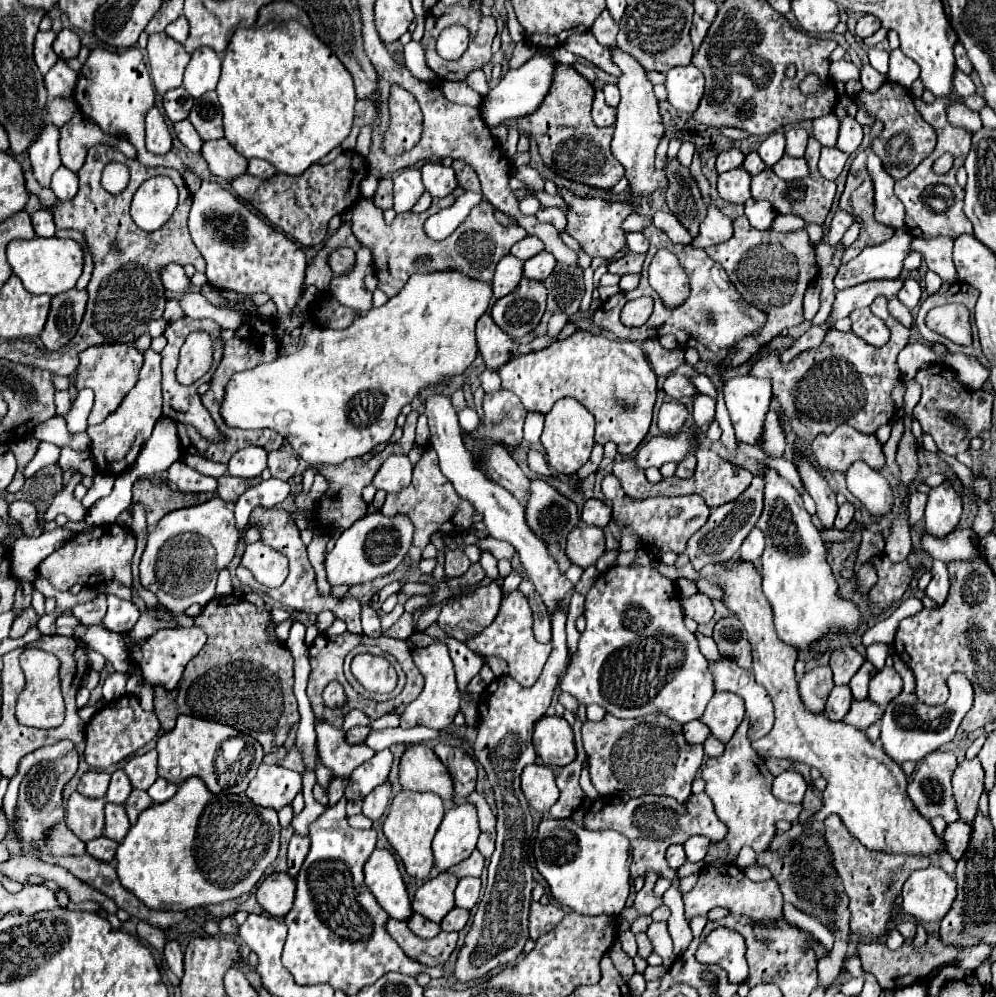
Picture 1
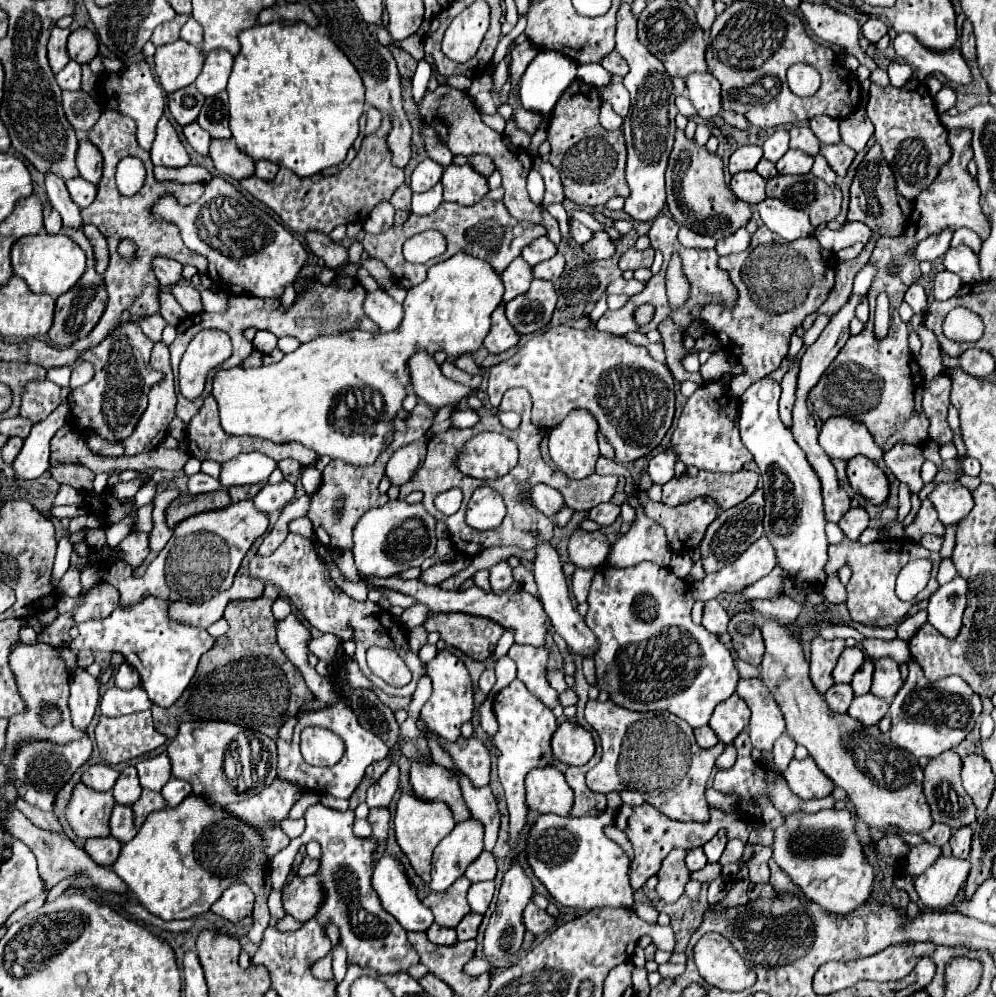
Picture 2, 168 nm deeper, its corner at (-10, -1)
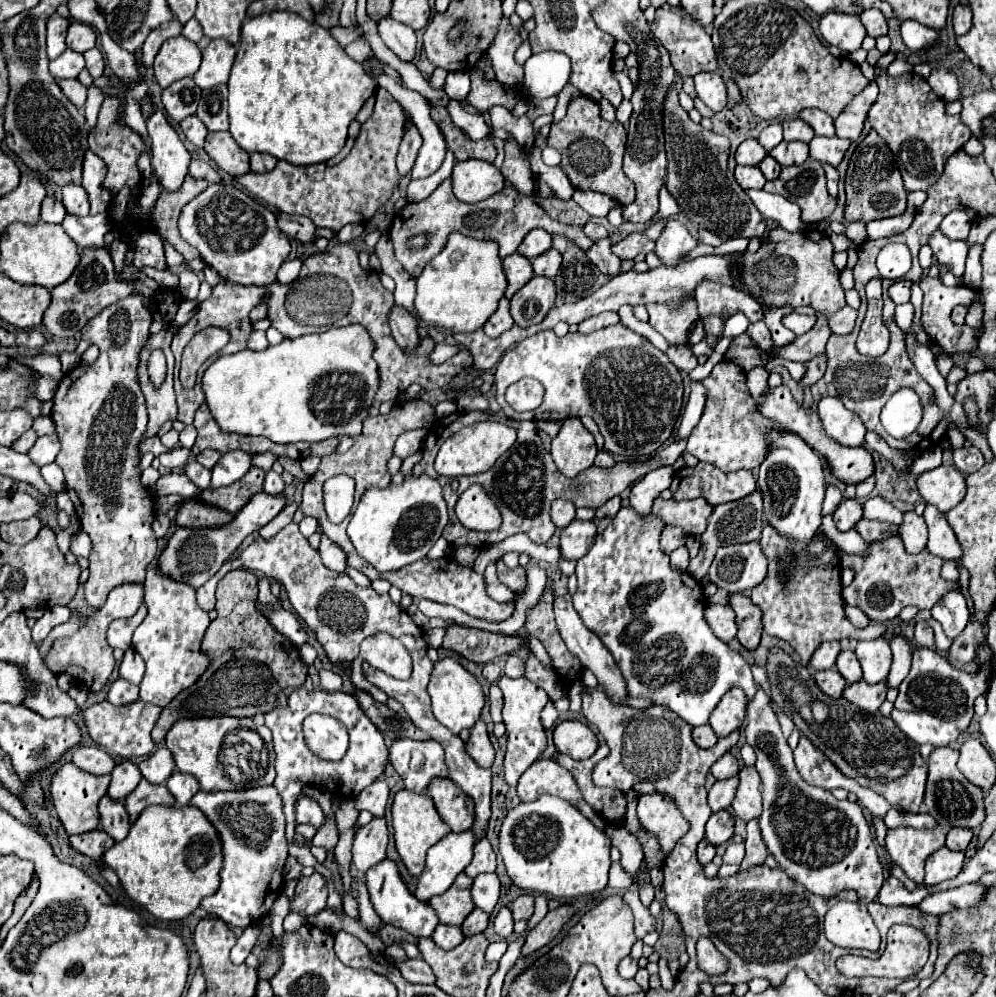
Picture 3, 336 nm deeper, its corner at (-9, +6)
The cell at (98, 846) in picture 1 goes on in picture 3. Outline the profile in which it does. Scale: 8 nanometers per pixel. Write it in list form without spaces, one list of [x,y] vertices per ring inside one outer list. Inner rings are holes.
[[[95,829],[95,831],[83,833],[83,835],[73,835],[73,837],[69,837],[69,841],[79,853],[83,853],[91,859],[99,859],[107,849],[111,849],[115,845],[113,837],[109,837],[103,829]]]

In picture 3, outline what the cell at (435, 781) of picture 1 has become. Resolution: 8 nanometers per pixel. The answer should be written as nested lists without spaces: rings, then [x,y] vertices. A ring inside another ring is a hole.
[[[451,779],[433,781],[431,789],[427,789],[427,795],[433,799],[439,815],[451,827],[451,831],[465,831],[471,827],[475,815],[473,801],[463,791],[459,791]]]

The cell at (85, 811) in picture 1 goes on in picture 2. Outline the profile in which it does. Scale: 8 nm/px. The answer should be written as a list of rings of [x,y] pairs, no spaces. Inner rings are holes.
[[[78,782],[72,790],[72,798],[66,804],[66,822],[74,830],[74,834],[82,840],[110,836],[108,816],[114,806],[112,790],[98,792]]]

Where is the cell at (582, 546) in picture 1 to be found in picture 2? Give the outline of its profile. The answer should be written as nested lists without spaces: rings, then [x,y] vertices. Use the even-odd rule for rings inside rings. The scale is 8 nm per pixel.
[[[576,530],[570,536],[568,558],[576,568],[598,568],[600,564],[606,562],[608,552],[610,552],[610,542],[600,530],[596,532]]]

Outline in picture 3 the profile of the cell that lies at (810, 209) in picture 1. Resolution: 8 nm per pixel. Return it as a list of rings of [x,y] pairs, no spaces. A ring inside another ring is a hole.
[[[807,159],[797,167],[783,167],[775,181],[765,183],[765,191],[779,193],[801,207],[805,223],[825,221],[835,209],[835,197],[825,187],[825,171],[819,161]]]

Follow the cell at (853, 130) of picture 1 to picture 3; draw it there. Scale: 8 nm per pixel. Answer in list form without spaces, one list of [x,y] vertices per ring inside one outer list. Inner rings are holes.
[[[871,81],[849,105],[847,109],[835,119],[835,129],[837,135],[849,141],[857,141],[861,137],[863,125],[867,121],[867,111],[871,103],[875,103],[877,97],[877,83]]]

